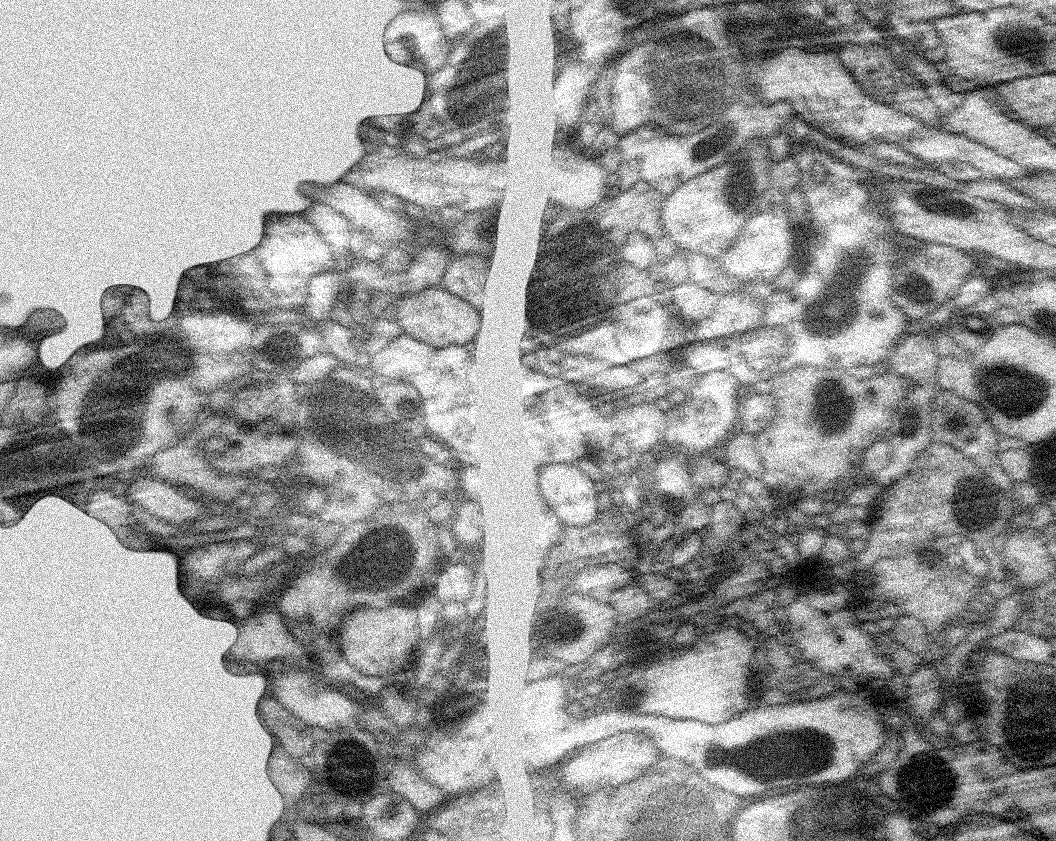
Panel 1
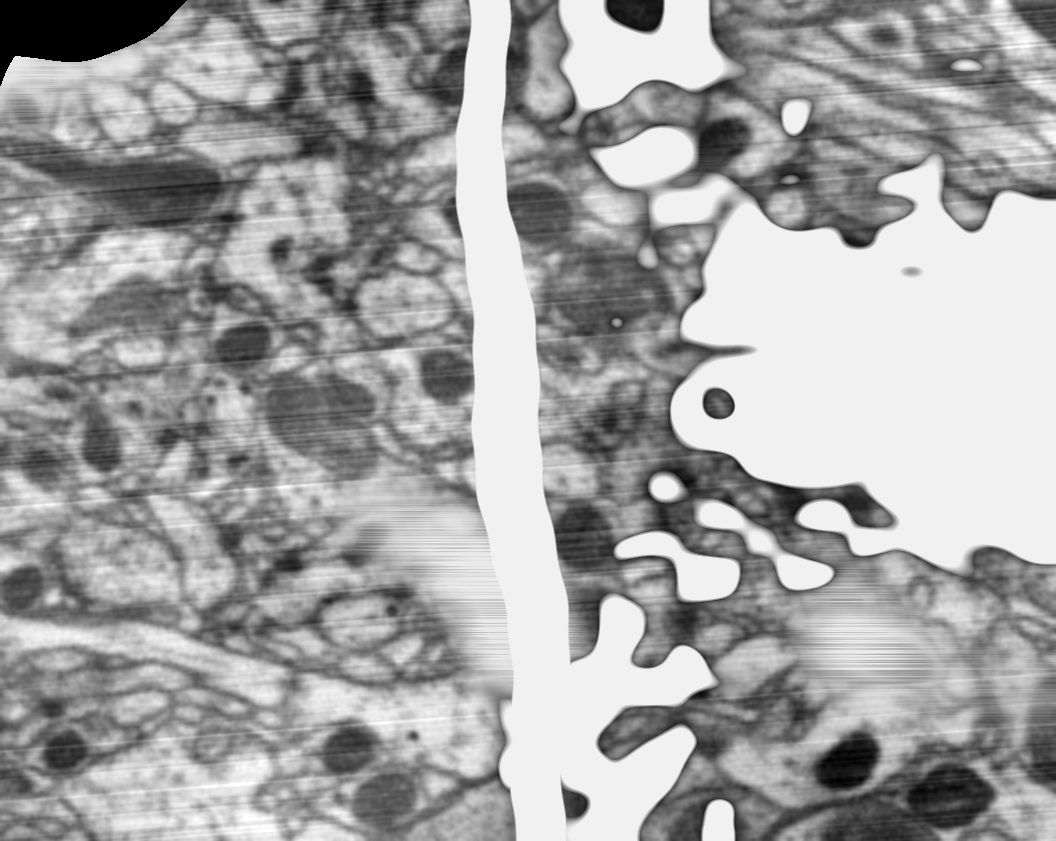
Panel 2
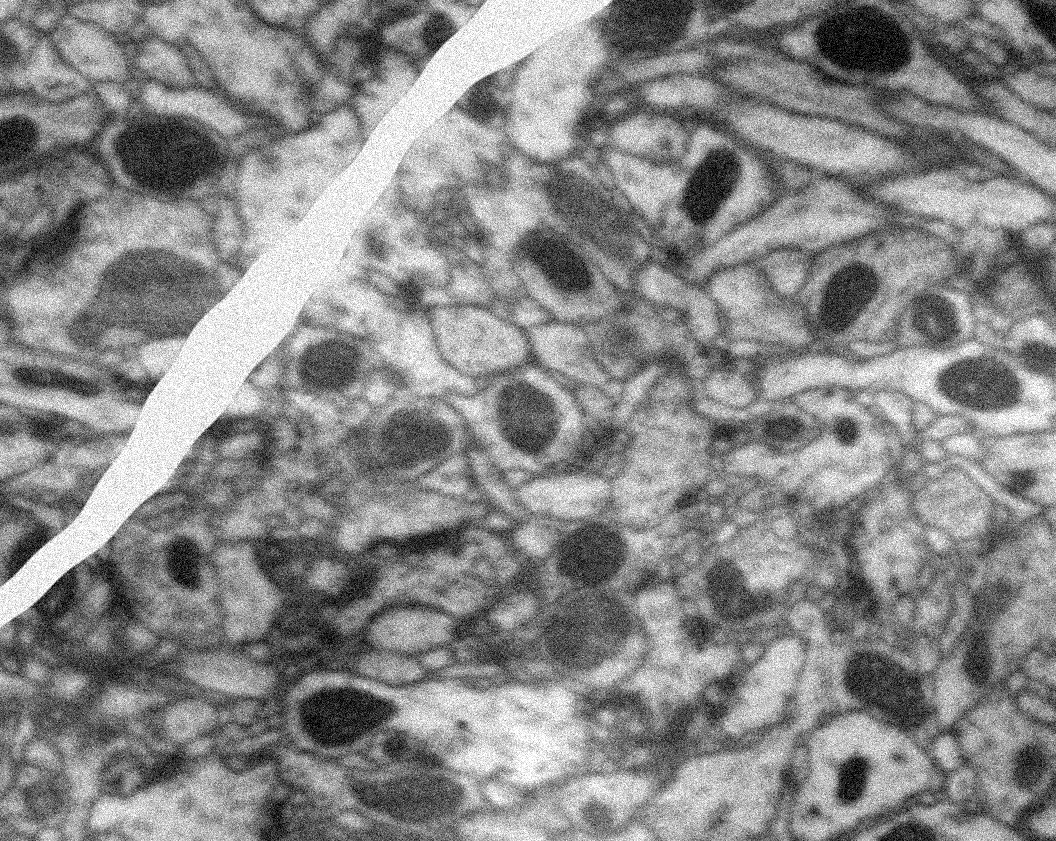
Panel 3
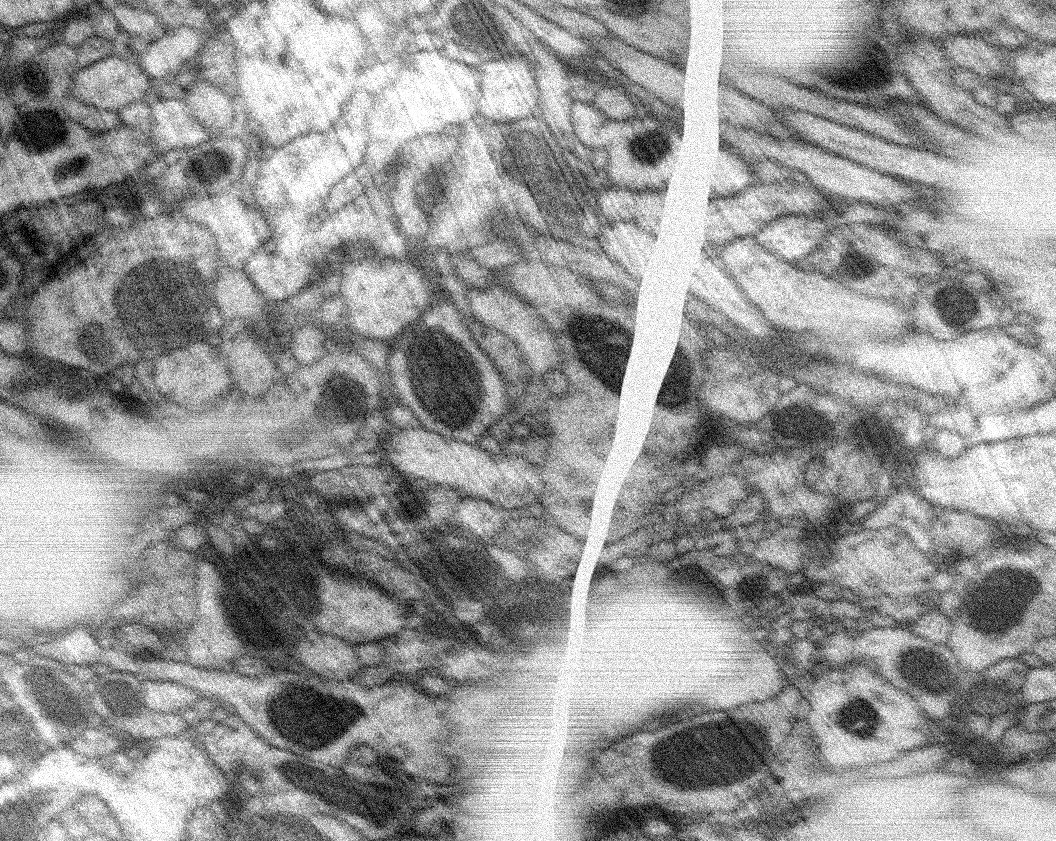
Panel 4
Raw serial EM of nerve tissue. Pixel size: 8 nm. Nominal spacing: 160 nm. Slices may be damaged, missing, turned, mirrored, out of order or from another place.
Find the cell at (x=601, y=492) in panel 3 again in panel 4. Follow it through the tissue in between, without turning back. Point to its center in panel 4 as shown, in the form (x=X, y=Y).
(x=508, y=481)

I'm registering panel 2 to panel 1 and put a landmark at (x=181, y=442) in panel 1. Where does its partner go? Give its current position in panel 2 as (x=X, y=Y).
(x=173, y=443)

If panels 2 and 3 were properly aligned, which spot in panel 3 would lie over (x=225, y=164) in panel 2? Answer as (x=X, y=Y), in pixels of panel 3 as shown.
(x=224, y=135)

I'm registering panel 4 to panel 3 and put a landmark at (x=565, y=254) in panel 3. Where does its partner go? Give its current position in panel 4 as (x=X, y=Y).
(x=505, y=193)

